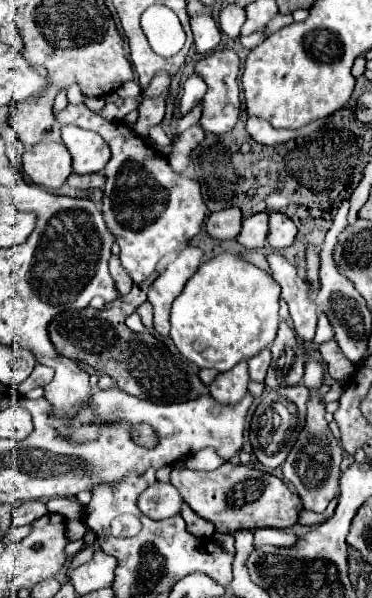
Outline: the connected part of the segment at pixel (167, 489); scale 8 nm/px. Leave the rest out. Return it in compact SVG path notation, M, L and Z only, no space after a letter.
M155 481L151 487L147 487L139 499L137 505L143 515L151 519L165 519L173 517L181 509L181 495L171 483Z

